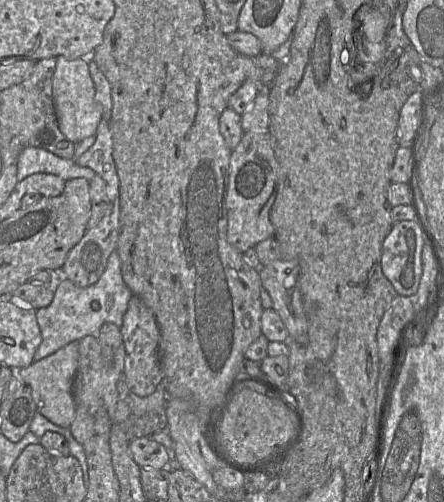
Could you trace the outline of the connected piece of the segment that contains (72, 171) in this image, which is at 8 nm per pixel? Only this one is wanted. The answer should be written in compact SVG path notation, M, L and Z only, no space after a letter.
M26 147L18 157L17 181L35 173L47 173L59 176L65 181L85 178L90 181L93 173L77 165L72 159L61 158L43 148Z

